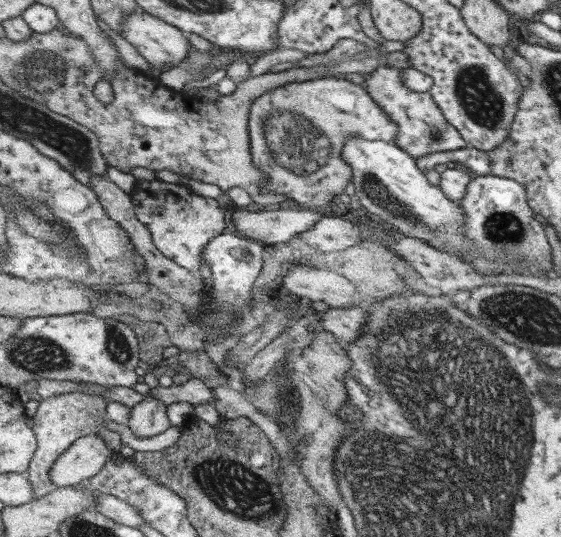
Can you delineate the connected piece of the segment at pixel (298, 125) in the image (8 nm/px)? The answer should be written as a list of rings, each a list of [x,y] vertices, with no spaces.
[[[335,77],[293,81],[267,91],[252,104],[249,128],[253,163],[269,175],[269,184],[265,184],[262,193],[284,194],[286,198],[299,203],[303,209],[318,209],[326,215],[339,212],[339,208],[333,205],[333,198],[343,193],[349,182],[352,183],[353,168],[341,156],[345,141],[349,140],[350,136],[361,136],[367,140],[393,143],[399,132],[396,121],[377,104],[367,88]]]

